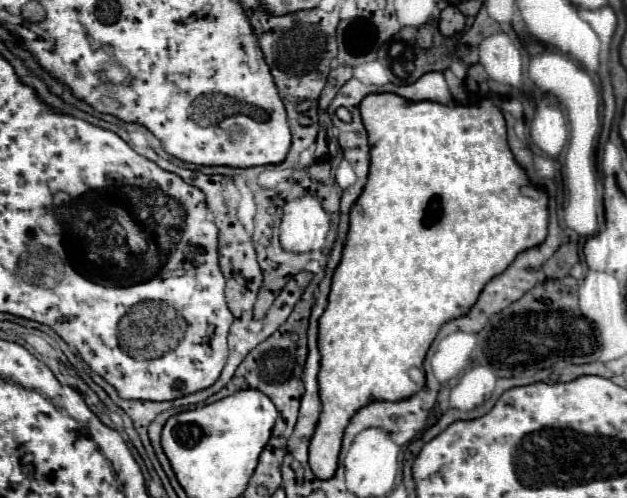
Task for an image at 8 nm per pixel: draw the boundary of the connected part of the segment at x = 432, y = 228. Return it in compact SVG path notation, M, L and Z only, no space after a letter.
M372 93L366 95L360 103L362 121L368 131L370 141L370 175L364 191L360 193L358 201L354 203L354 209L350 211L350 231L348 239L342 251L342 261L334 271L332 277L332 289L328 297L328 307L320 317L320 333L318 333L318 349L322 355L320 361L320 401L322 401L322 413L316 425L316 431L312 435L309 444L308 463L318 479L330 479L338 465L338 453L344 429L352 415L370 401L398 401L398 397L410 397L410 393L416 393L420 387L410 379L410 369L418 367L422 369L422 361L438 335L440 327L456 319L460 315L466 315L470 307L476 303L480 291L484 285L500 275L520 251L534 247L546 239L546 225L548 225L548 197L532 199L522 195L520 187L528 183L528 175L524 167L518 165L514 159L508 143L506 143L506 123L500 113L500 109L492 103L492 99L482 99L472 105L442 105L434 101L410 101L396 93Z

